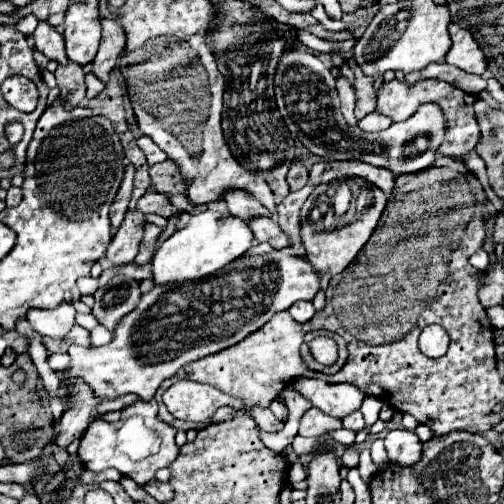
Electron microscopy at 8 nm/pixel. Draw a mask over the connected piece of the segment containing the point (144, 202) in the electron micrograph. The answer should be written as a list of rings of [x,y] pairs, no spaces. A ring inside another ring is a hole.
[[[147,191],[137,201],[137,209],[143,211],[143,213],[157,213],[161,217],[169,217],[173,213],[173,205],[169,201],[169,195],[159,193],[159,191]]]

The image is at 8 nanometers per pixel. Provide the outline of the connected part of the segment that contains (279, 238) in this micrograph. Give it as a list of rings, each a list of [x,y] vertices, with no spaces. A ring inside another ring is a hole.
[[[253,217],[247,221],[249,229],[253,231],[255,235],[255,241],[257,243],[269,243],[271,247],[275,249],[281,249],[281,247],[287,247],[289,241],[287,237],[283,235],[277,219],[271,219],[271,217]]]

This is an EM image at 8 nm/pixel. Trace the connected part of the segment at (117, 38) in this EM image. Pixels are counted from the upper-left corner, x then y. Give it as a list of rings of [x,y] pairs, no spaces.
[[[101,19],[101,27],[103,27],[103,37],[101,37],[101,47],[99,53],[93,61],[93,73],[107,81],[111,69],[117,63],[117,57],[123,53],[125,49],[125,33],[123,29],[119,29],[119,25],[113,19]]]

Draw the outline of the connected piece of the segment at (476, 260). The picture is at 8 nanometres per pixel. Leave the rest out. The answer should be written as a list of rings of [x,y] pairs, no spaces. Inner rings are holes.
[[[479,249],[477,253],[473,253],[471,257],[469,257],[469,263],[475,267],[475,269],[479,269],[479,271],[485,271],[485,269],[489,269],[489,255],[487,255],[487,251],[485,249]]]

